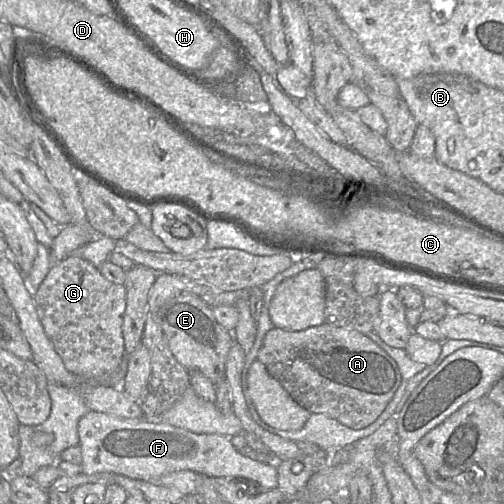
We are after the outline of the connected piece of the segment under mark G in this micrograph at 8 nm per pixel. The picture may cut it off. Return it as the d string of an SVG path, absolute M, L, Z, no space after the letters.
M68 256L52 266L33 298L44 331L70 373L87 384L111 387L113 382L121 381L125 284L107 280L97 267L81 257Z

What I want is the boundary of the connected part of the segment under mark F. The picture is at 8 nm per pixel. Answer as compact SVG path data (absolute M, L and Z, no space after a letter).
M92 410L79 420L78 435L78 446L82 452L80 466L84 474L120 474L155 481L171 472L190 470L211 478L250 480L265 490L277 488L278 485L275 466L239 453L231 438L225 435L194 433L168 423L124 419Z

